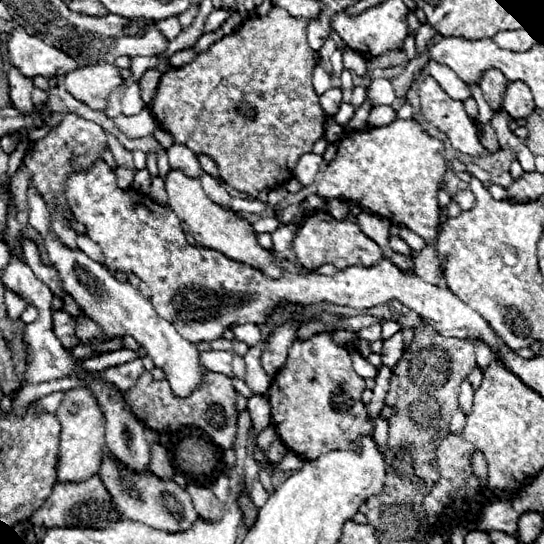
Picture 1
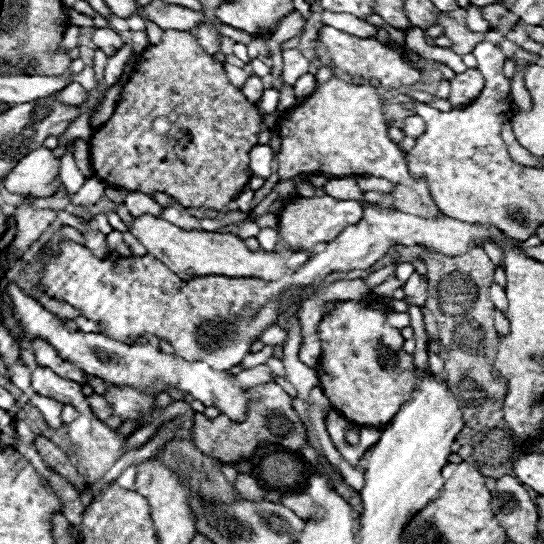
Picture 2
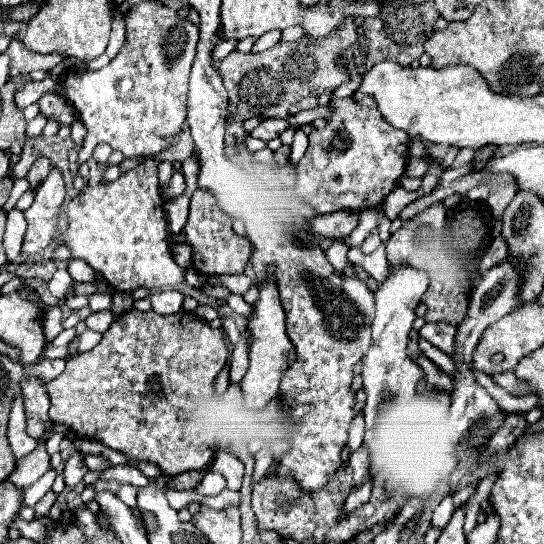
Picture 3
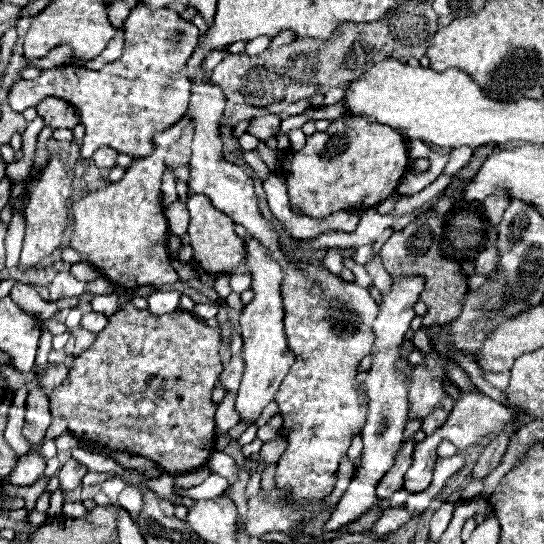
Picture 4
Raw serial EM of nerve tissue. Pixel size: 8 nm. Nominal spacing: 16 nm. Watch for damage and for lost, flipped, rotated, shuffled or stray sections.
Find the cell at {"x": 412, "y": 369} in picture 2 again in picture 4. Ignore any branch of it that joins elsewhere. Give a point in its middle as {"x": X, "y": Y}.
{"x": 356, "y": 165}

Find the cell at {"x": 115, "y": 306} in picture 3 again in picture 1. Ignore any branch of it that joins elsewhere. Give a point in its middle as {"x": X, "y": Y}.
{"x": 333, "y": 131}

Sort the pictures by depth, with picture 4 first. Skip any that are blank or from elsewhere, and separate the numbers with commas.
4, 2, 1, 3

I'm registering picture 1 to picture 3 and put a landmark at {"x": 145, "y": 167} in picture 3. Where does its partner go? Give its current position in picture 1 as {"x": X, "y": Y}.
{"x": 431, "y": 227}

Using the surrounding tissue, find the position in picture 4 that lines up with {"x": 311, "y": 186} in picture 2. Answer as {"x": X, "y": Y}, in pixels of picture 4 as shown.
{"x": 181, "y": 248}

